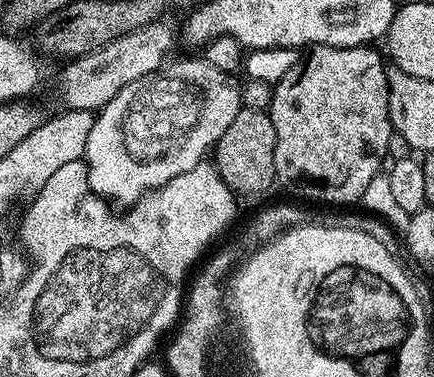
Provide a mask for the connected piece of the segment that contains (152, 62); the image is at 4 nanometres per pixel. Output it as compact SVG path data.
M168 17L155 19L150 25L142 25L142 29L134 29L90 53L65 62L64 72L60 75L63 106L70 111L96 113L130 82L163 67L176 47L176 39L178 43L178 31L176 35L176 27L170 20Z

